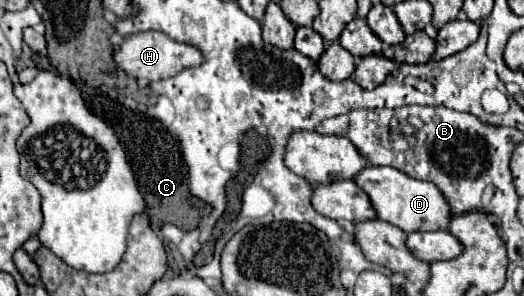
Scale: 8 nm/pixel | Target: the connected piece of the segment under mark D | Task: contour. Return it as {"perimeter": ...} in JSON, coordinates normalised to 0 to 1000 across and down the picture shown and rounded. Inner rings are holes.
{"perimeter":[[[704,561],[689,574],[677,601],[685,635],[693,635],[716,709],[719,730],[735,750],[746,750],[750,764],[761,764],[769,784],[796,784],[796,777],[853,777],[857,750],[865,736],[861,696],[853,696],[853,676],[845,655],[838,655],[838,635],[826,615],[792,608],[765,574],[739,568],[739,561]]]}

